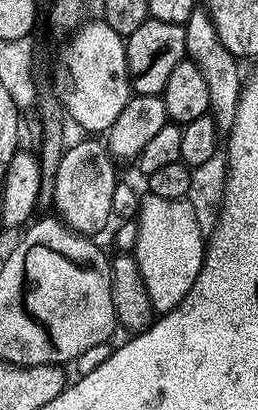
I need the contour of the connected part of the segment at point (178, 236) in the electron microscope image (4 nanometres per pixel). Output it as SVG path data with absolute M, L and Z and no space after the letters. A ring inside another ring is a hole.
M144 194L139 197L139 213L134 221L137 226L134 255L138 270L142 270L142 282L146 282L146 294L150 294L152 311L173 312L182 298L190 294L190 286L194 286L204 265L206 236L199 229L194 206L187 198L171 200Z

